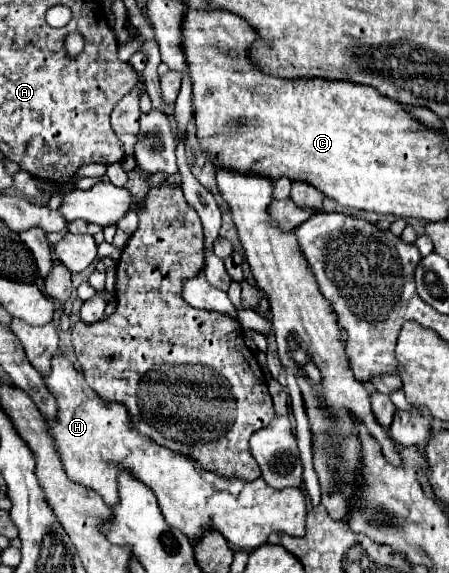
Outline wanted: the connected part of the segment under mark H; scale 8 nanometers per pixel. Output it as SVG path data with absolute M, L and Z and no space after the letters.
M65 356L51 358L51 370L43 380L57 400L57 416L47 418L47 428L67 476L99 492L107 506L111 506L117 496L115 462L119 462L123 468L131 468L131 472L155 492L167 524L181 530L189 540L199 540L199 534L203 534L205 528L217 528L231 544L255 550L265 544L273 532L291 536L305 534L307 504L305 494L299 488L275 490L267 486L263 478L257 478L251 484L223 480L199 468L189 456L181 456L147 440L147 436L133 428L127 408L101 400Z

